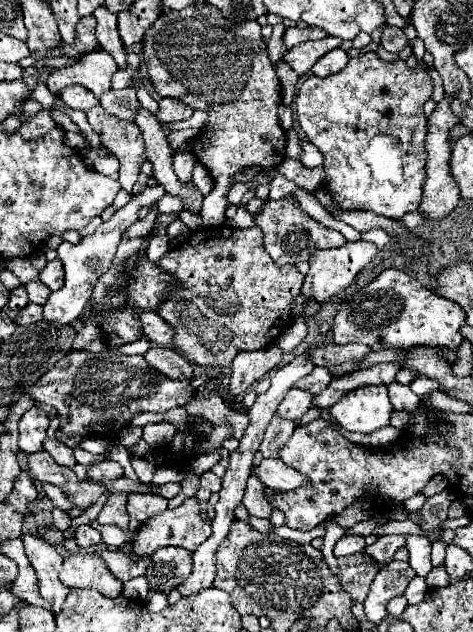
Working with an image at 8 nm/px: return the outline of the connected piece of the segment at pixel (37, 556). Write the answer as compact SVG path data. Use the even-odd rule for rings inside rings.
M22 535L22 541L24 541L26 557L30 559L30 564L36 571L40 594L54 605L54 613L58 613L64 599L70 593L70 587L62 585L58 579L64 559L54 545L50 545L40 537Z

